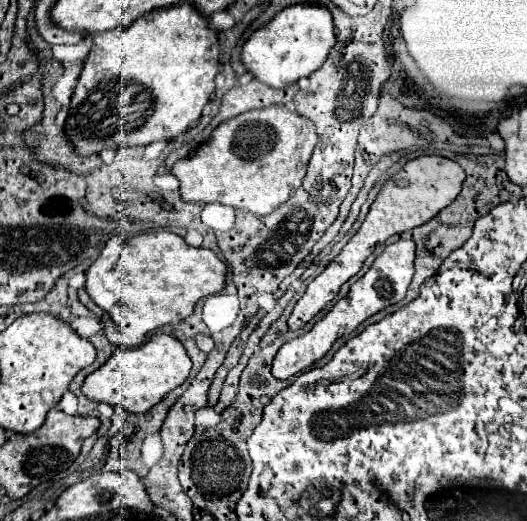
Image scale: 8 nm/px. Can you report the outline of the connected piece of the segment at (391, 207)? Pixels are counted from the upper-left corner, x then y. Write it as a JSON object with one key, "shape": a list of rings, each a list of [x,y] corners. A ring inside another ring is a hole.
{"shape":[[[440,155],[416,157],[416,159],[408,161],[398,173],[394,173],[382,185],[382,189],[380,189],[376,201],[372,203],[362,227],[358,229],[358,233],[344,245],[344,249],[338,253],[338,257],[334,257],[326,265],[326,269],[308,285],[302,299],[294,305],[292,315],[288,317],[288,329],[290,331],[300,329],[320,309],[324,309],[338,295],[340,287],[362,269],[366,257],[374,251],[374,247],[378,243],[384,243],[388,237],[392,237],[396,233],[404,233],[408,229],[424,225],[426,221],[436,217],[444,207],[448,207],[458,197],[464,177],[466,177],[464,169],[456,161],[440,157]]]}

